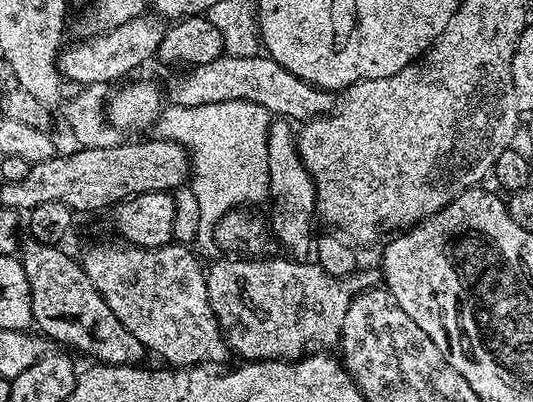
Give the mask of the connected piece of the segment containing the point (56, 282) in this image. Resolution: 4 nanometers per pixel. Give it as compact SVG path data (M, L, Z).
M32 240L21 249L25 279L29 279L33 322L38 332L52 342L60 341L88 353L96 362L138 366L142 362L139 360L145 356L143 344L123 326L113 311L109 311L109 303L101 299L82 264L63 251L54 245L42 245Z

